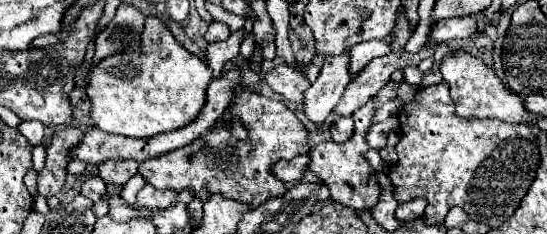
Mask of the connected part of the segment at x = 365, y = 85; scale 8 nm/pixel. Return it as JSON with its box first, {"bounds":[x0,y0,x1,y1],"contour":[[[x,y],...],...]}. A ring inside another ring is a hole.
{"bounds":[333,54,423,116],"contour":[[[385,54],[377,60],[371,60],[345,88],[341,102],[335,106],[333,114],[351,116],[369,96],[375,96],[399,68],[417,66],[423,54]]]}

